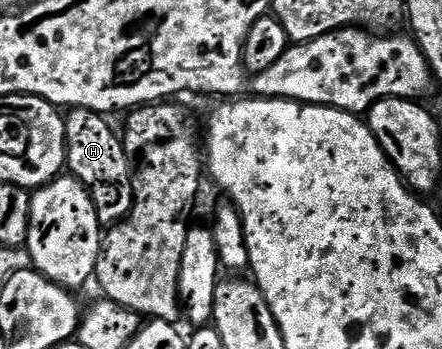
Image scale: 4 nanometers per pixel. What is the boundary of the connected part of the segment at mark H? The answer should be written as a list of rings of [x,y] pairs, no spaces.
[[[72,109],[65,114],[66,169],[86,188],[103,226],[117,225],[130,214],[134,204],[132,166],[126,158],[126,148],[119,134],[109,125],[107,118],[96,111]]]

